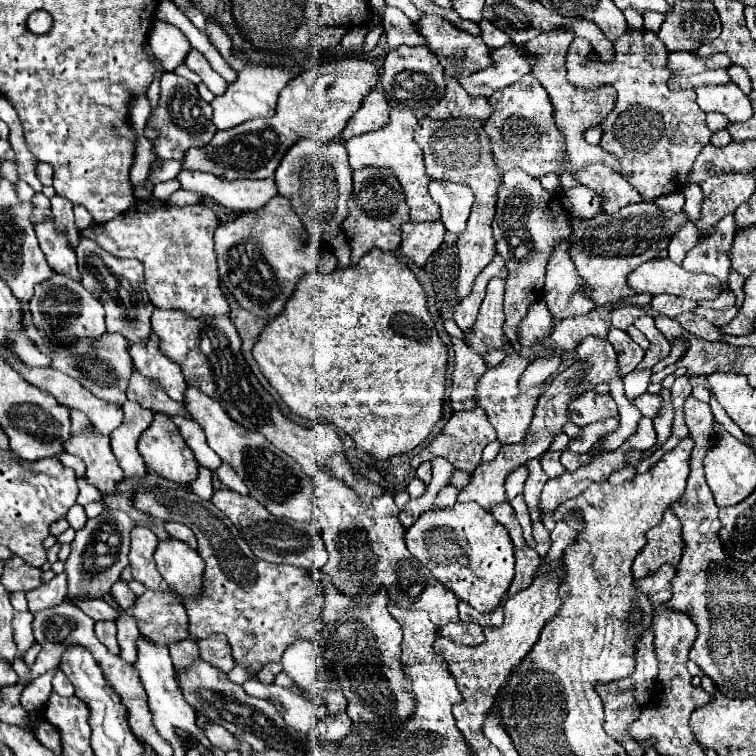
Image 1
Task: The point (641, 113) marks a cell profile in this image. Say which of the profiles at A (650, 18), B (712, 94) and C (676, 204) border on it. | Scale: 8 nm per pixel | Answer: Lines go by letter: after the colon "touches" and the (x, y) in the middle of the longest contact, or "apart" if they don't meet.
A: touches (650, 30)
B: touches (697, 103)
C: touches (666, 193)

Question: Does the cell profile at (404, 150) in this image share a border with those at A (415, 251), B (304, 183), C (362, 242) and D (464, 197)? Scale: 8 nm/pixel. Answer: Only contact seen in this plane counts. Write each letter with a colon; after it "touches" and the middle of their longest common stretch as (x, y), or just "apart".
A: touches (425, 221)
B: touches (347, 155)
C: touches (397, 180)
D: touches (434, 201)

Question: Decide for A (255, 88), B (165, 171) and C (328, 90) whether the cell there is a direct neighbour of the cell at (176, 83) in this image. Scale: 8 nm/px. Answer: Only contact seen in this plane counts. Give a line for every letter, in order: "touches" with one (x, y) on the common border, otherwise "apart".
A: touches (211, 116)
B: touches (168, 158)
C: touches (198, 146)

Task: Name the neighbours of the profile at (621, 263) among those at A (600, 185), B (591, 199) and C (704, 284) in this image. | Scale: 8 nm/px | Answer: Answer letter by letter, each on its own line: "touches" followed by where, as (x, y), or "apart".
A: touches (623, 207)
B: touches (589, 217)
C: touches (634, 269)

